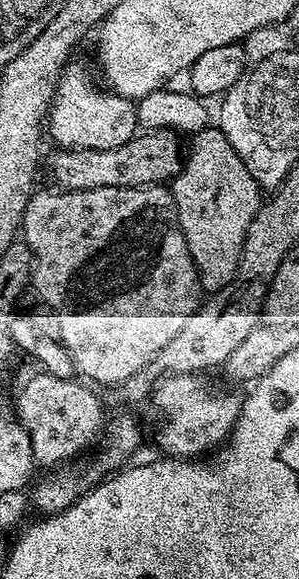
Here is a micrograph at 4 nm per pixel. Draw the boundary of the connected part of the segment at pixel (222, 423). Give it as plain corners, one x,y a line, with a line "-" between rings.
188,372
178,376
164,377
154,388
151,404
161,415
161,425
157,428
157,444
169,458
193,458
197,452
205,452
209,447
220,445
233,431
241,413
240,395
212,388
201,374

